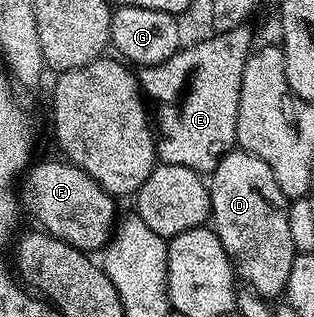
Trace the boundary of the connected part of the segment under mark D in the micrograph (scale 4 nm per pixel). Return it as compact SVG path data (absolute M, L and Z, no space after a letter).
M234 148L219 160L207 182L207 210L211 215L211 228L219 236L223 248L238 279L246 287L254 290L266 300L280 295L287 284L287 272L291 272L291 260L295 253L291 244L291 232L287 229L289 207L285 193L279 188L271 168L259 156L249 154L240 148Z

